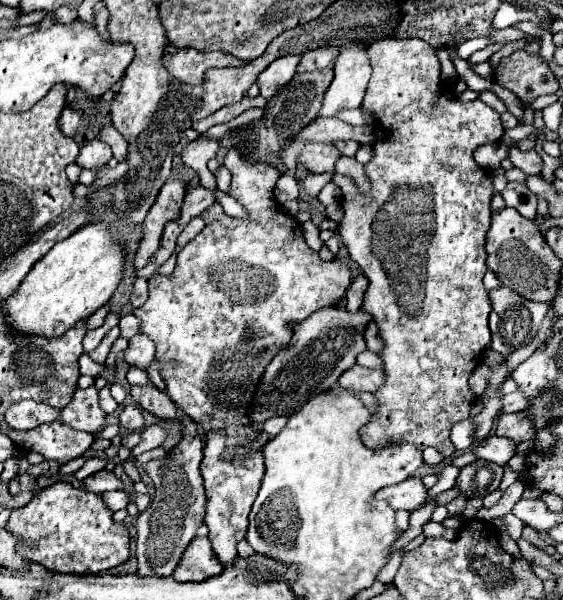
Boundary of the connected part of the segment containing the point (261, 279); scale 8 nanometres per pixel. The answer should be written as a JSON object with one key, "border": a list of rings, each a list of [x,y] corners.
{"border":[[[236,148],[228,150],[224,162],[232,172],[232,186],[228,194],[244,206],[246,218],[226,216],[218,202],[204,210],[200,214],[200,218],[206,222],[204,230],[178,254],[176,268],[170,276],[152,276],[148,280],[148,300],[140,308],[134,308],[132,314],[140,318],[140,332],[156,344],[156,358],[162,362],[160,372],[166,382],[168,396],[178,408],[182,408],[196,424],[204,428],[206,446],[200,466],[206,490],[204,522],[210,530],[208,536],[214,552],[218,554],[220,562],[228,566],[238,556],[236,544],[246,534],[248,514],[264,476],[262,448],[252,448],[252,442],[258,440],[262,432],[252,426],[248,416],[248,398],[254,398],[254,388],[262,378],[262,368],[266,368],[266,364],[270,364],[270,360],[286,344],[290,344],[294,324],[300,324],[312,312],[324,306],[338,304],[352,284],[352,274],[344,262],[324,262],[320,260],[318,252],[308,248],[302,236],[302,224],[274,198],[276,182],[282,176],[278,168],[272,164],[250,162]]]}

